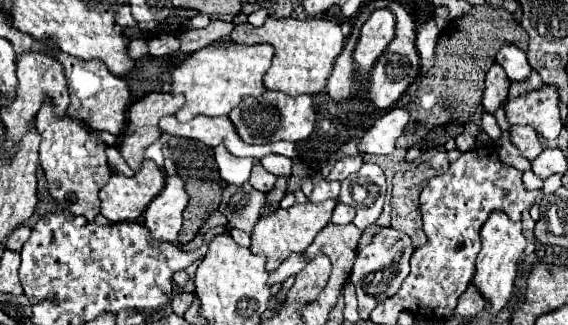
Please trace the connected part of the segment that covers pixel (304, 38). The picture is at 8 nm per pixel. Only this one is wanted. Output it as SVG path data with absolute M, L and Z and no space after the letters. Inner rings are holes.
M267 18L267 22L261 28L253 28L251 24L245 22L231 32L231 40L241 46L253 46L263 42L271 44L275 48L275 56L265 76L265 88L279 90L289 96L319 94L327 86L331 68L345 46L341 24L335 20L323 20L323 18L307 18L307 20Z

